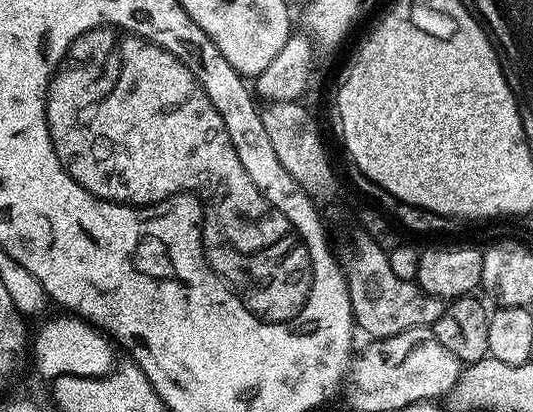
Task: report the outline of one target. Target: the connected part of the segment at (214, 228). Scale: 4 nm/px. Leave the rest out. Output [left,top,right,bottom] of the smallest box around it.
[47,28,311,322]

